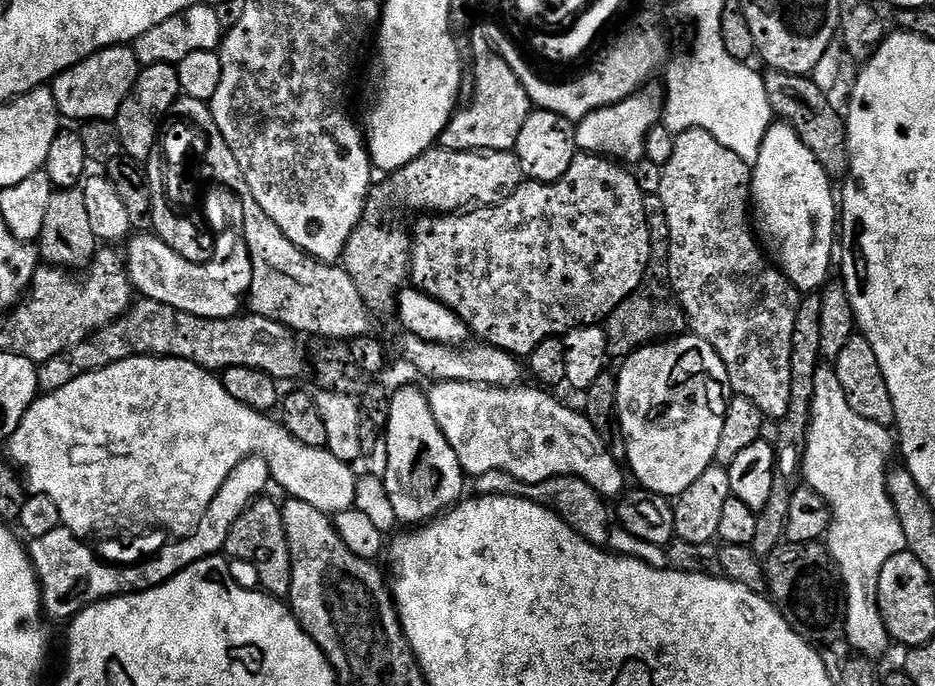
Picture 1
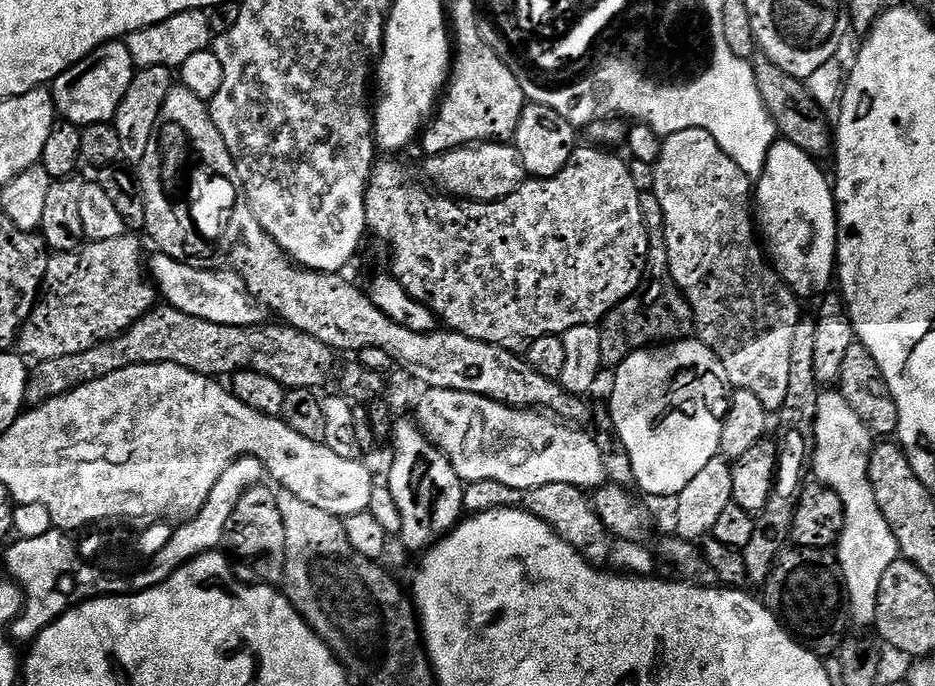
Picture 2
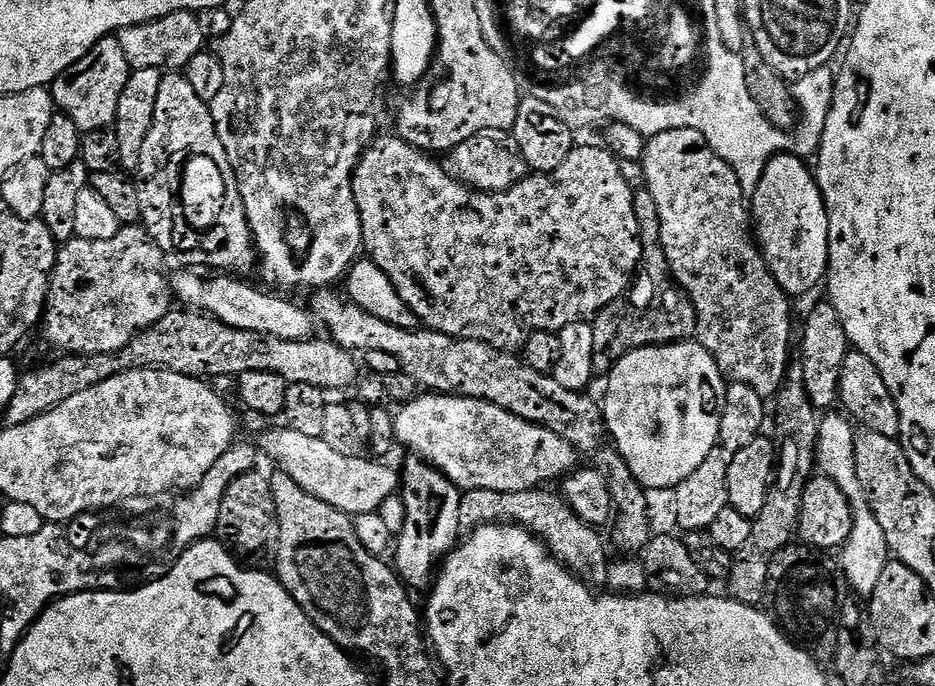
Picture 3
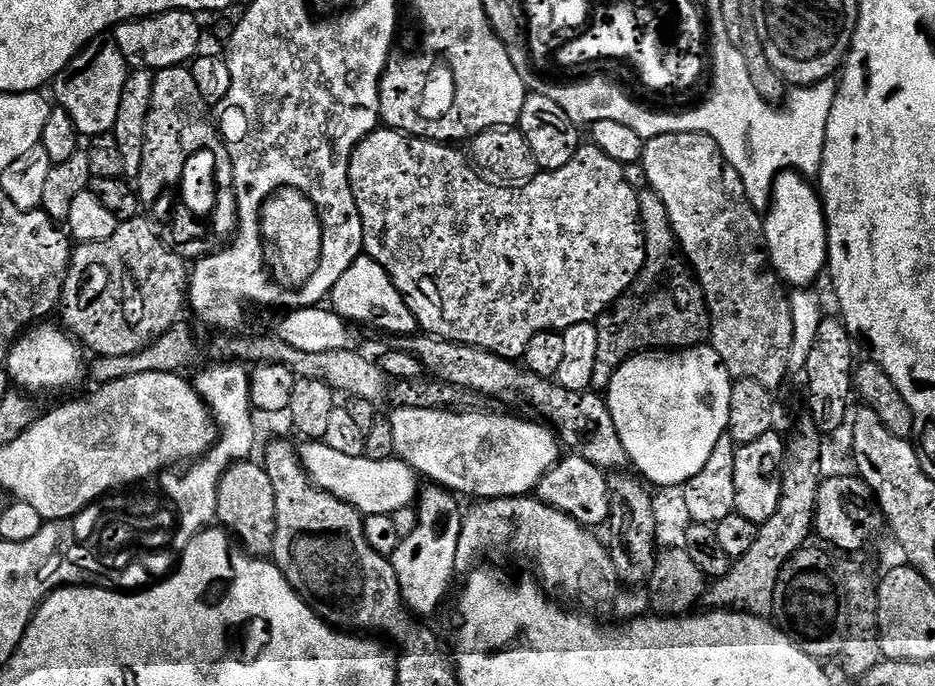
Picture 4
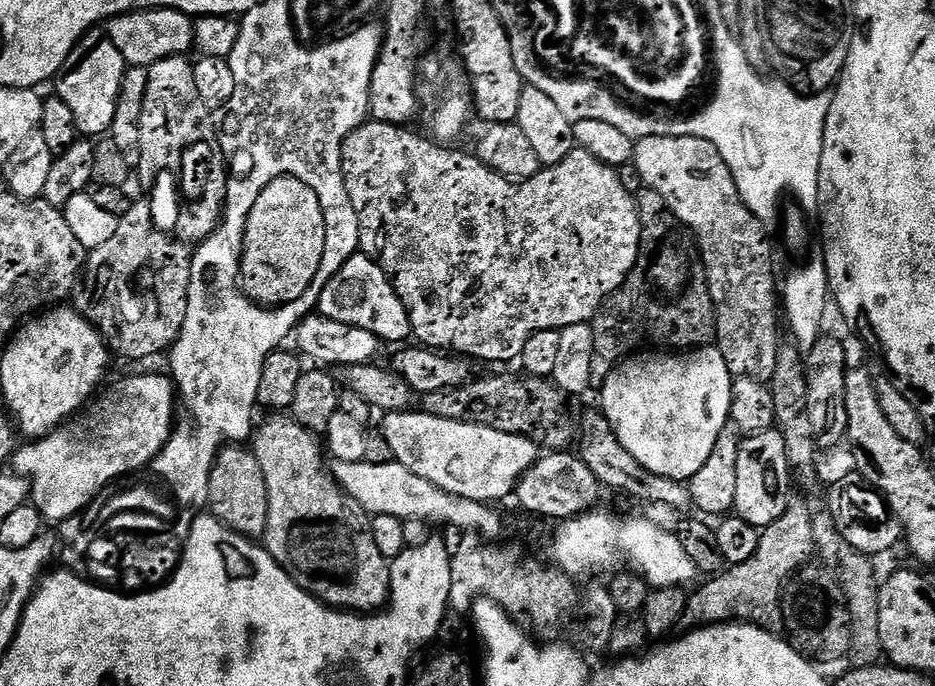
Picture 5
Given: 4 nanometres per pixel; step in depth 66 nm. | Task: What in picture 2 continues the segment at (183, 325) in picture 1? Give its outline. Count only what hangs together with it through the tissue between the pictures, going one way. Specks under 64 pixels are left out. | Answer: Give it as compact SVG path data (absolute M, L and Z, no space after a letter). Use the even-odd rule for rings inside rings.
M157 306L138 318L138 322L134 322L134 326L127 328L121 336L102 342L82 354L66 354L62 358L33 363L24 398L32 406L45 404L55 396L74 390L79 384L106 378L106 374L126 370L135 364L177 364L213 378L228 378L242 369L251 369L276 379L286 390L320 390L335 375L335 349L296 328L277 325L226 326L206 322L206 318L194 318L171 306Z

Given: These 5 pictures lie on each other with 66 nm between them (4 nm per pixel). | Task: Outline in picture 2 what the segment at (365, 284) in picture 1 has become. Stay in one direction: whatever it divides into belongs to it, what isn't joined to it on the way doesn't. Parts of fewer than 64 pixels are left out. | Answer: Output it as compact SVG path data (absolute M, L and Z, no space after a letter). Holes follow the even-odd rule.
M485 142L455 148L437 156L428 156L425 161L424 172L429 176L427 179L441 193L462 200L478 200L481 204L504 200L521 188L526 179L522 158L516 147L508 142Z

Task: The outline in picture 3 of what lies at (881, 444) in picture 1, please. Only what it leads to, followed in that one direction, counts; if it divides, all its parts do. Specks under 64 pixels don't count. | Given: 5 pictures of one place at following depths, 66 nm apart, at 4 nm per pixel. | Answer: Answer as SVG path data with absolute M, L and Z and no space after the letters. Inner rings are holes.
M828 414L823 417L820 421L820 437L818 438L818 442L816 443L816 459L818 461L818 468L823 475L828 476L833 480L834 482L838 482L838 486L842 490L844 494L846 494L848 501L850 502L852 506L852 513L854 514L854 526L852 528L852 534L847 542L845 542L844 547L842 549L842 555L844 555L844 560L842 559L842 567L844 570L844 577L848 580L848 587L851 589L853 593L856 592L858 595L863 596L863 598L869 598L874 594L875 587L878 584L878 578L882 575L882 570L884 570L890 561L890 553L888 551L888 543L886 542L886 534L882 530L882 526L878 526L878 518L875 516L874 513L872 513L872 506L868 503L868 495L864 493L864 487L862 486L862 482L860 481L860 478L858 474L856 473L856 437L857 433L855 431L852 432L852 428L854 429L854 424L851 419L847 415L839 414L840 416L830 416L834 414Z

